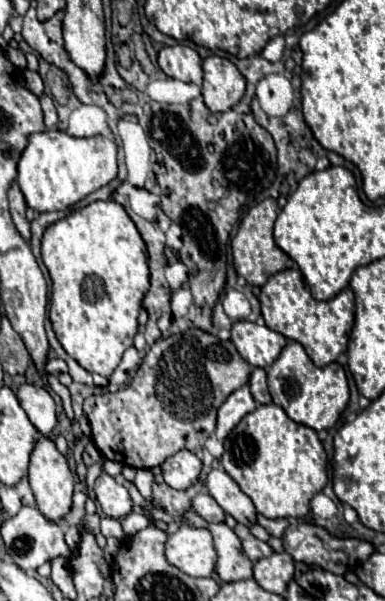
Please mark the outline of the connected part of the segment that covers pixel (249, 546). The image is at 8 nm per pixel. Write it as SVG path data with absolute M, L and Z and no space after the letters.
M236 525L234 527L234 533L240 537L240 541L242 541L242 549L244 549L244 555L254 563L254 561L258 561L258 559L262 559L262 557L268 557L270 553L274 553L270 547L268 547L268 543L264 543L264 541L258 541L250 531L248 531L248 527L246 525Z

